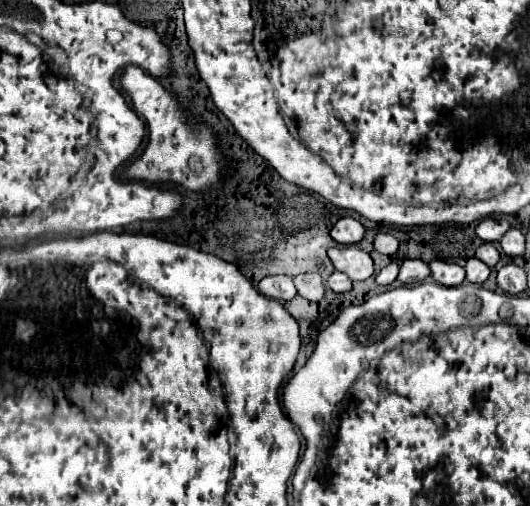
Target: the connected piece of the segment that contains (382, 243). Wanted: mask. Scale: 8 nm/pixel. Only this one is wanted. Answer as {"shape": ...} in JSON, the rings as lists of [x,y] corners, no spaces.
{"shape":[[[378,233],[374,239],[374,249],[384,255],[394,255],[398,251],[398,239],[388,233]]]}

